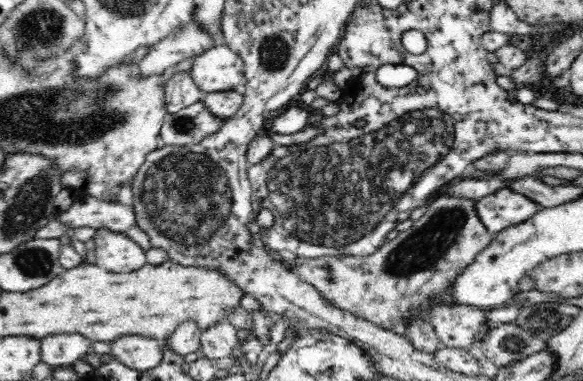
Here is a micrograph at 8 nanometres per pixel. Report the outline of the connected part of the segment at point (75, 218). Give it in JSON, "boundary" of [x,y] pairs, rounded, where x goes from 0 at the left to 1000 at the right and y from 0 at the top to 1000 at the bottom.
{"boundary":[[[146,517],[125,530],[118,551],[99,559],[91,572],[122,593],[139,598],[154,593],[161,601],[184,598],[194,609],[216,612],[226,593],[235,591],[230,541],[211,533],[180,530]]]}

